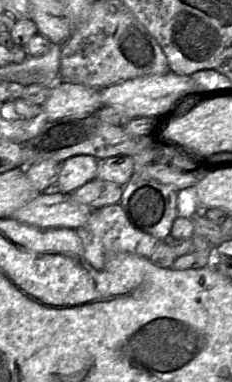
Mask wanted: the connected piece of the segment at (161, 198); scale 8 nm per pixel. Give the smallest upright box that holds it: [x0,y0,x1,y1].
[119,171,178,241]

